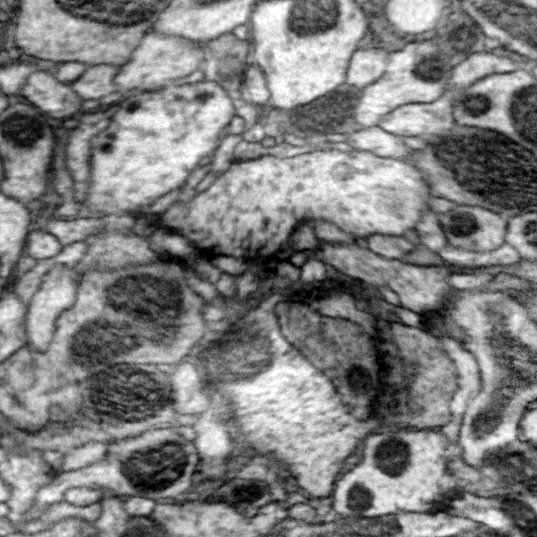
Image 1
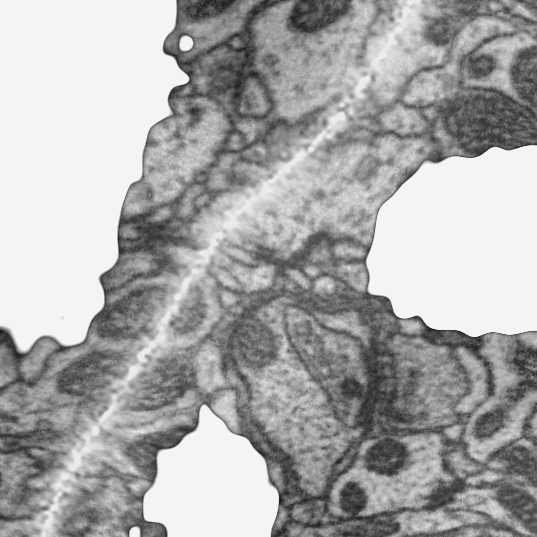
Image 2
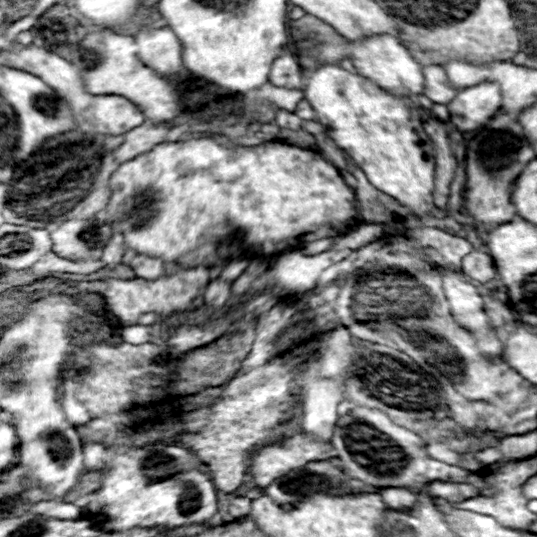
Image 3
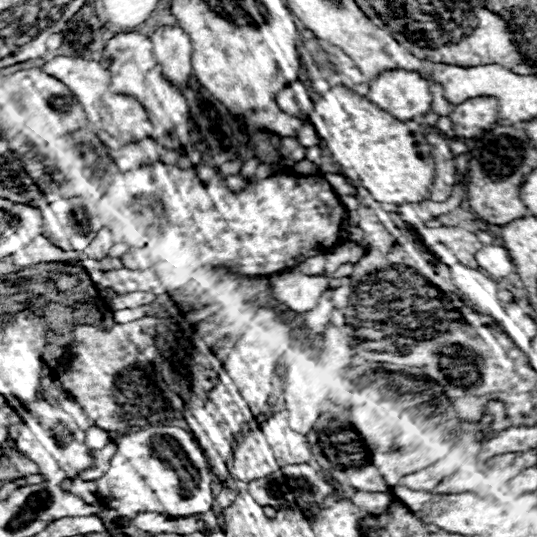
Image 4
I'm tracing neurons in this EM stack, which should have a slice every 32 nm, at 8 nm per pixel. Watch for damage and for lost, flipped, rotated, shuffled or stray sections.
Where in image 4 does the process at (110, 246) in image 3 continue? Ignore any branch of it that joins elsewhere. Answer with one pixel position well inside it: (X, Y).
(97, 250)

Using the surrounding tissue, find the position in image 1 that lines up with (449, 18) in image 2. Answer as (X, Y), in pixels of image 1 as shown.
(440, 57)

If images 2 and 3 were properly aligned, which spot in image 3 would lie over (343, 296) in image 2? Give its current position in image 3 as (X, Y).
(196, 307)

